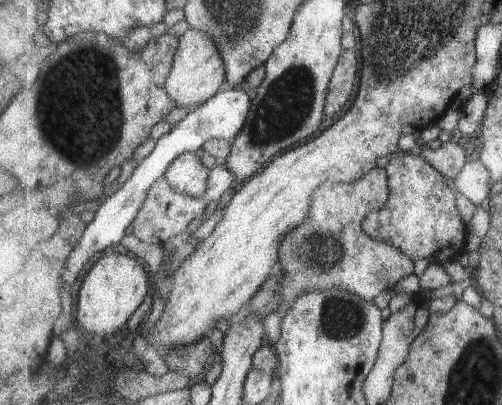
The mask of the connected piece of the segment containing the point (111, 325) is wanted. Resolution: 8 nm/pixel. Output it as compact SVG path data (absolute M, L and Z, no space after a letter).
M121 248L112 254L102 256L83 278L77 299L77 322L86 330L86 335L108 336L118 332L132 314L142 306L152 278L148 278L146 268L140 259Z

